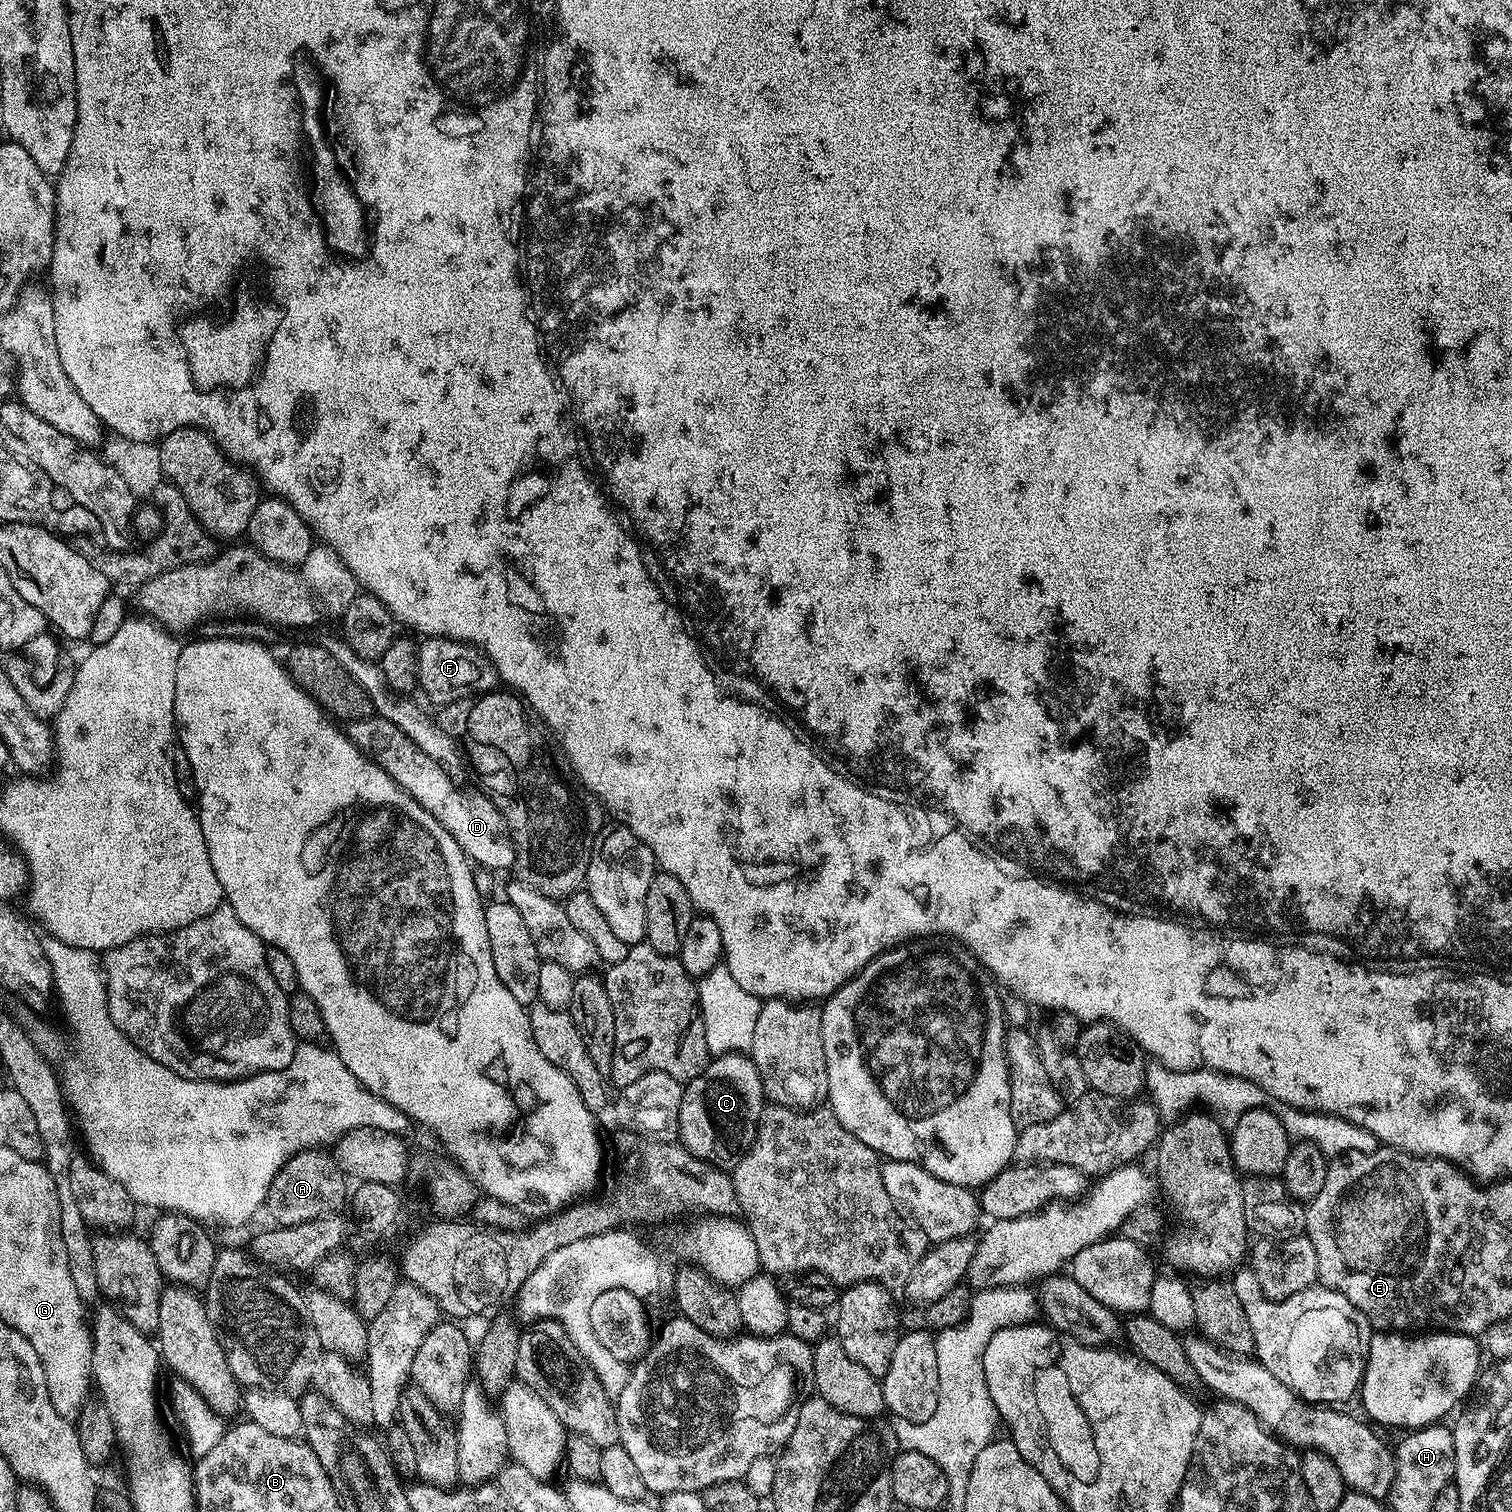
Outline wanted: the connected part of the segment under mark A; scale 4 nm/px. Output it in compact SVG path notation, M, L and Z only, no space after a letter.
M308 1148L305 1152L299 1152L290 1157L282 1166L282 1170L276 1172L271 1186L269 1186L266 1212L273 1216L277 1225L301 1224L317 1220L323 1216L334 1216L341 1211L340 1207L345 1207L346 1201L350 1196L350 1184L346 1179L344 1171L336 1164L335 1155L319 1148Z

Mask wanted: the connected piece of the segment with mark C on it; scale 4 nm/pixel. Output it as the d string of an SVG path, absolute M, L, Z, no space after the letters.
M729 1054L709 1059L702 1074L692 1076L684 1084L682 1106L678 1110L679 1143L694 1158L702 1158L713 1168L731 1170L740 1161L746 1141L756 1137L756 1123L765 1107L762 1078L751 1055Z

